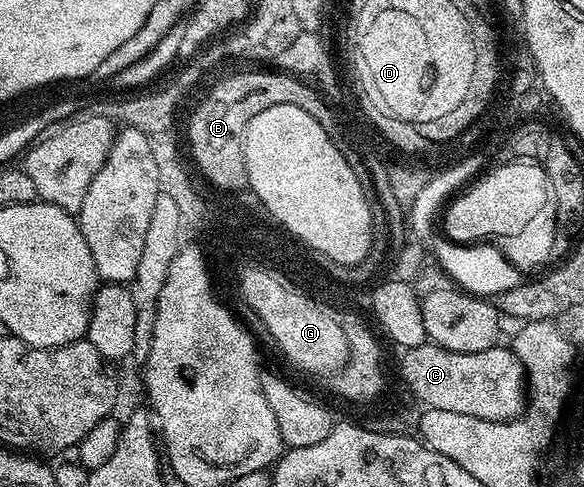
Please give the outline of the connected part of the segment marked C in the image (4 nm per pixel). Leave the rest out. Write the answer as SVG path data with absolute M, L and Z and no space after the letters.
M495 344L484 352L452 352L443 346L411 346L402 358L402 378L423 407L444 412L460 412L480 420L509 422L528 405L526 369L513 349Z

